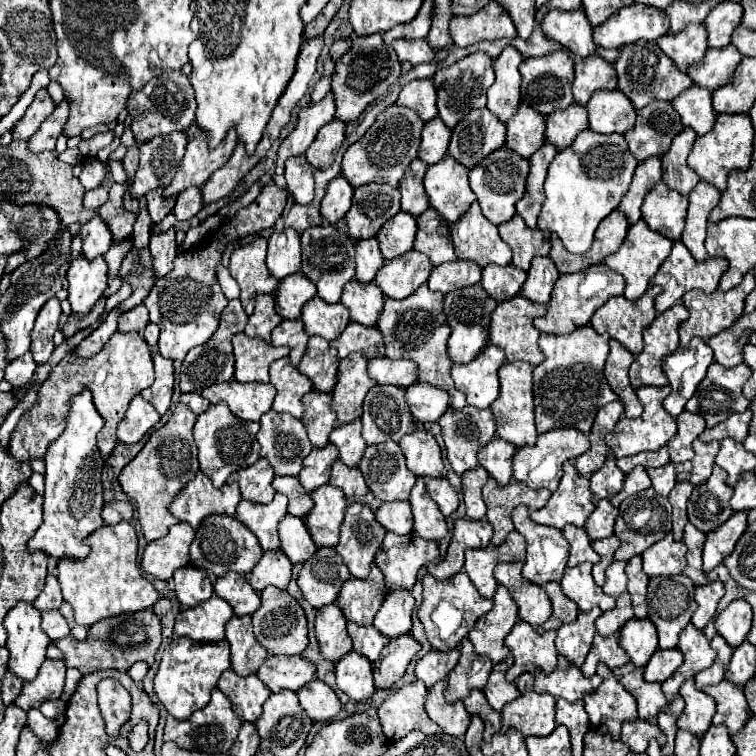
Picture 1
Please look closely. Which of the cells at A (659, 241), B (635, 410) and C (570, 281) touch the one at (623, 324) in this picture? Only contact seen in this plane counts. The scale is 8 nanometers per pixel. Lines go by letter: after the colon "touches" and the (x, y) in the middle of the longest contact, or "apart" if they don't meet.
A: touches (637, 298)
B: touches (623, 345)
C: touches (603, 304)

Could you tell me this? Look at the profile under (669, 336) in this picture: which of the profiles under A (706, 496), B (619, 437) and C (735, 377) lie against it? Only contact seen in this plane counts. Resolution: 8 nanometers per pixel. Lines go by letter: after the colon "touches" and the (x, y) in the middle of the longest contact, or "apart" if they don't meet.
A: apart
B: touches (651, 385)
C: apart

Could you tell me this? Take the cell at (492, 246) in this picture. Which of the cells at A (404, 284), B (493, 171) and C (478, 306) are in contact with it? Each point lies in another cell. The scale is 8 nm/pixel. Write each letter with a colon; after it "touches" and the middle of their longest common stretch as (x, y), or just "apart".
A: apart
B: touches (484, 215)
C: apart

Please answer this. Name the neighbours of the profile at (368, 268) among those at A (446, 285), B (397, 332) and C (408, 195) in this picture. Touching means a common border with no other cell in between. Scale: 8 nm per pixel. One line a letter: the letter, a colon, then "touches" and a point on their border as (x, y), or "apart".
A: apart
B: apart
C: apart

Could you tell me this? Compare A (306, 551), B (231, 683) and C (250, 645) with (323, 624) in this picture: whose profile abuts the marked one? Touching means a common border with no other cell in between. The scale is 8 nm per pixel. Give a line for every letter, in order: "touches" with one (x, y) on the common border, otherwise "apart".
A: apart
B: apart
C: apart

